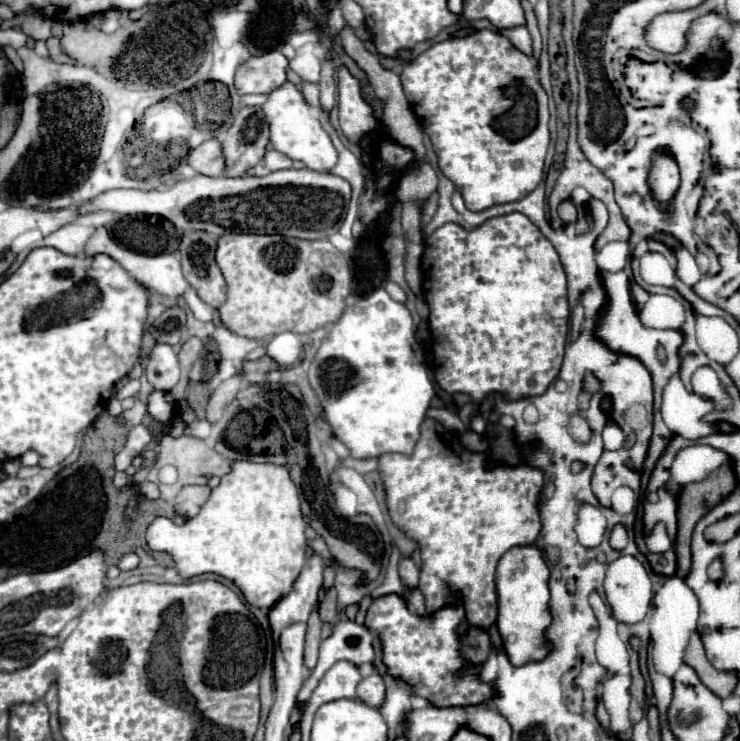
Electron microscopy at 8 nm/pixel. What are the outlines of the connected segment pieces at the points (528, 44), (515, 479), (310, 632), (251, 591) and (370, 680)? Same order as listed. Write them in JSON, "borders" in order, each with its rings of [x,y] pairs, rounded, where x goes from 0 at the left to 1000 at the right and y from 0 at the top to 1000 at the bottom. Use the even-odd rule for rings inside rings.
{"borders":[[[[693,36],[693,39],[680,39],[677,42],[704,72],[709,74],[720,74],[720,55],[718,55],[718,47],[712,42],[712,36]]],[[[574,565],[572,568],[572,576],[569,576],[569,590],[558,606],[558,614],[550,617],[550,614],[542,614],[542,611],[523,611],[523,614],[515,614],[512,617],[512,641],[515,641],[515,649],[518,649],[518,657],[520,657],[520,676],[523,676],[523,687],[526,687],[526,695],[531,700],[531,706],[558,730],[566,733],[566,741],[569,741],[569,754],[572,754],[572,765],[566,771],[566,792],[569,792],[569,800],[574,806],[574,819],[577,819],[577,830],[585,830],[588,825],[599,822],[601,816],[618,816],[618,811],[623,811],[628,816],[628,838],[620,843],[620,860],[628,862],[634,849],[636,846],[647,846],[647,849],[661,849],[669,835],[672,835],[672,803],[669,803],[669,765],[674,760],[674,754],[680,752],[682,744],[688,744],[691,738],[696,735],[718,735],[723,733],[728,717],[731,717],[731,700],[728,700],[728,665],[734,660],[734,636],[728,636],[726,630],[718,630],[718,628],[669,628],[664,630],[661,628],[661,609],[653,609],[653,611],[642,611],[642,609],[634,609],[623,601],[623,595],[612,587],[604,584],[604,579],[591,571],[588,565]],[[615,800],[623,803],[623,808],[615,806]]],[[[428,819],[420,827],[418,846],[415,846],[415,862],[412,862],[412,900],[423,903],[431,887],[431,870],[434,870],[434,838],[428,830]]],[[[315,622],[312,636],[299,644],[299,652],[285,660],[282,676],[274,682],[269,695],[253,700],[247,709],[236,709],[231,700],[212,698],[199,714],[199,733],[207,744],[223,744],[234,752],[236,765],[247,781],[258,781],[274,773],[291,773],[315,784],[334,814],[350,822],[366,822],[388,798],[412,762],[415,725],[412,700],[404,684],[404,668],[399,652],[393,652],[391,633],[372,625],[339,625]]],[[[504,908],[504,911],[493,914],[482,927],[482,941],[501,954],[515,954],[518,946],[520,946],[518,914],[512,908]]]]}

